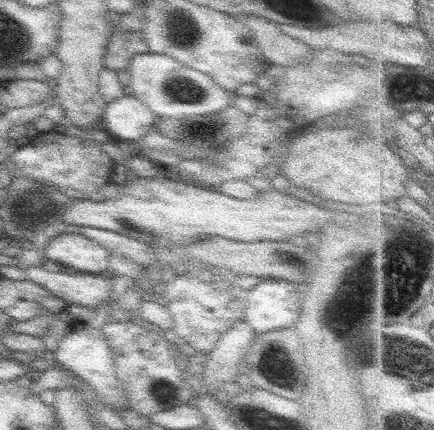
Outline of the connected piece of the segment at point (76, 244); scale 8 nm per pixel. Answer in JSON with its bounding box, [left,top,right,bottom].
[46,234,111,274]

